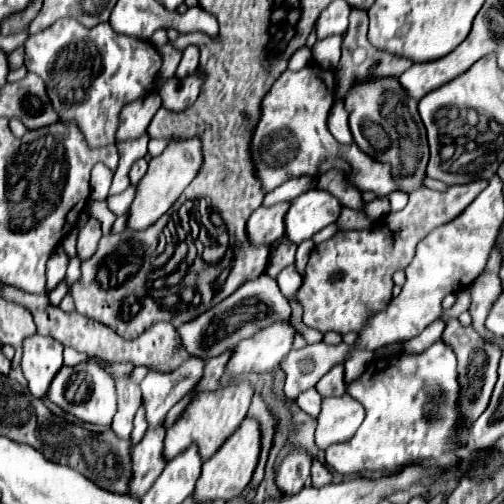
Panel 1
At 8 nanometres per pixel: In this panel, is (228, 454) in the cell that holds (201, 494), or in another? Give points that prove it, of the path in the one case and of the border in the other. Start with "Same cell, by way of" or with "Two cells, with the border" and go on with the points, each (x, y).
Same cell, by way of (208, 473)

